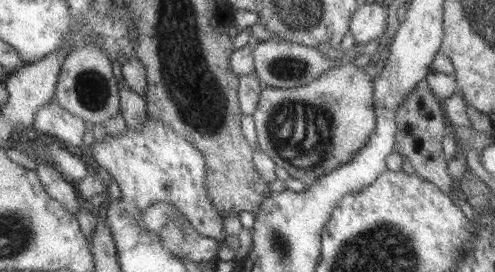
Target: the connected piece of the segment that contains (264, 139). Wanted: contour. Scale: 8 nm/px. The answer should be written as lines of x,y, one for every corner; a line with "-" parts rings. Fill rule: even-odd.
348,63
324,71
320,77
301,87
279,89
263,86
252,114
259,148
272,158
276,165
285,168
292,178
298,178
310,188
316,179
350,162
367,144
368,138
374,132
376,115
372,100
374,98
372,80
373,73
366,66

